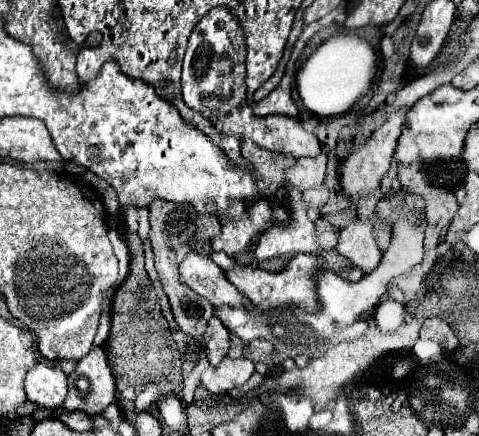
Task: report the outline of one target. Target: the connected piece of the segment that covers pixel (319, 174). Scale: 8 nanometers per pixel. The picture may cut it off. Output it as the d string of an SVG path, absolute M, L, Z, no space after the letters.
M319 153L317 157L301 157L301 159L297 159L297 163L291 169L287 169L285 179L287 179L287 183L291 183L293 187L297 187L301 191L313 189L323 183L325 167L327 167L325 153Z

